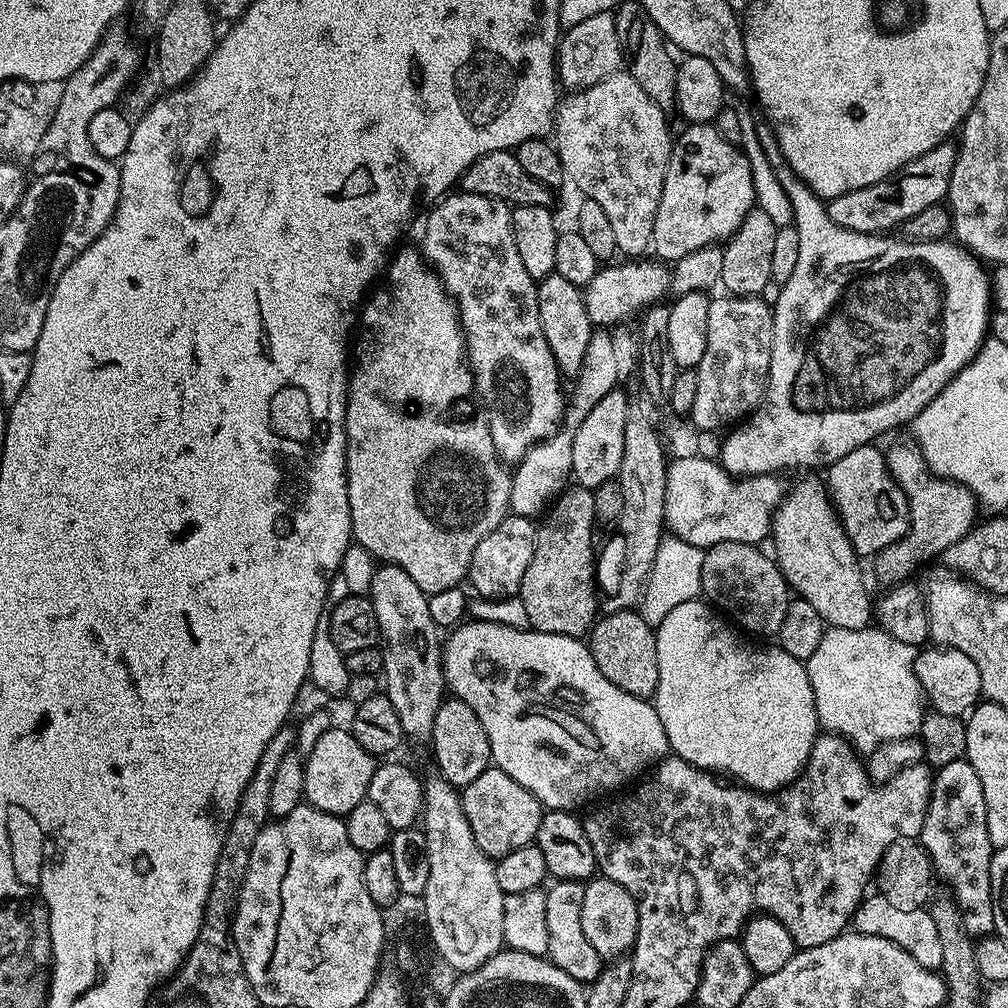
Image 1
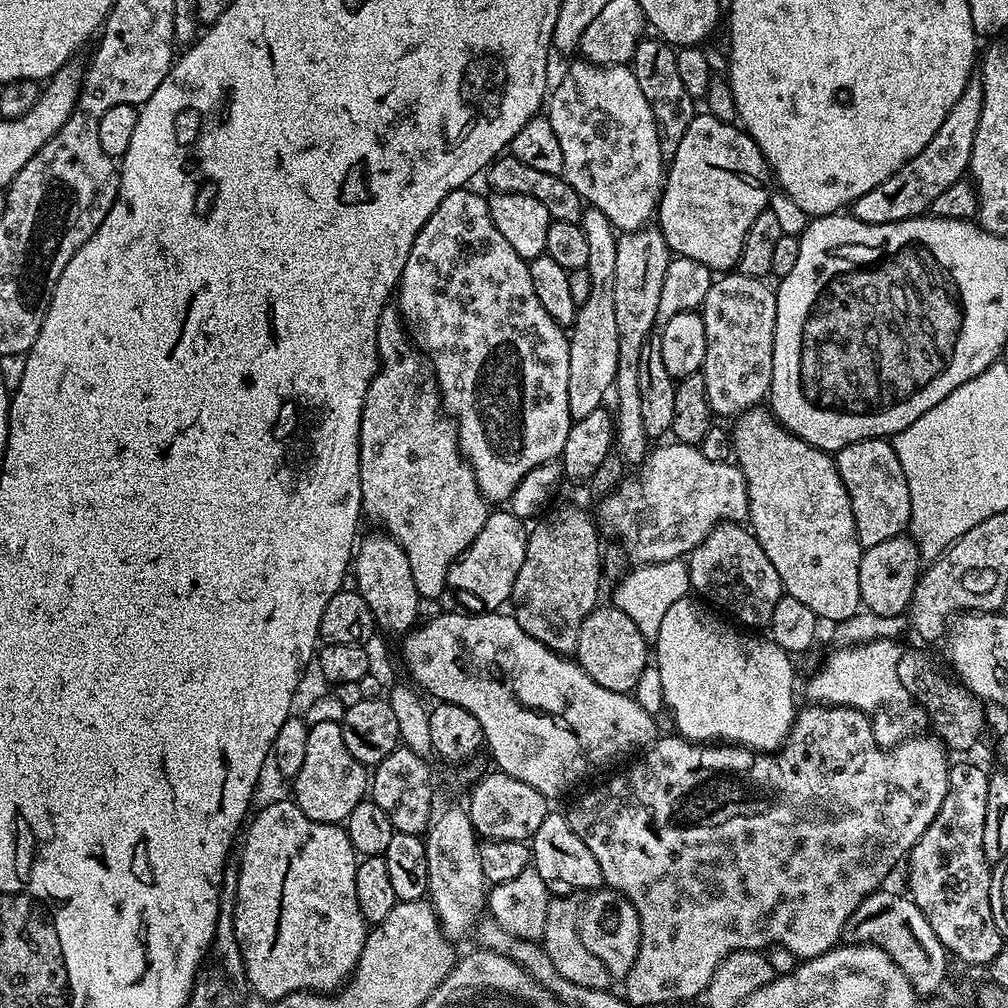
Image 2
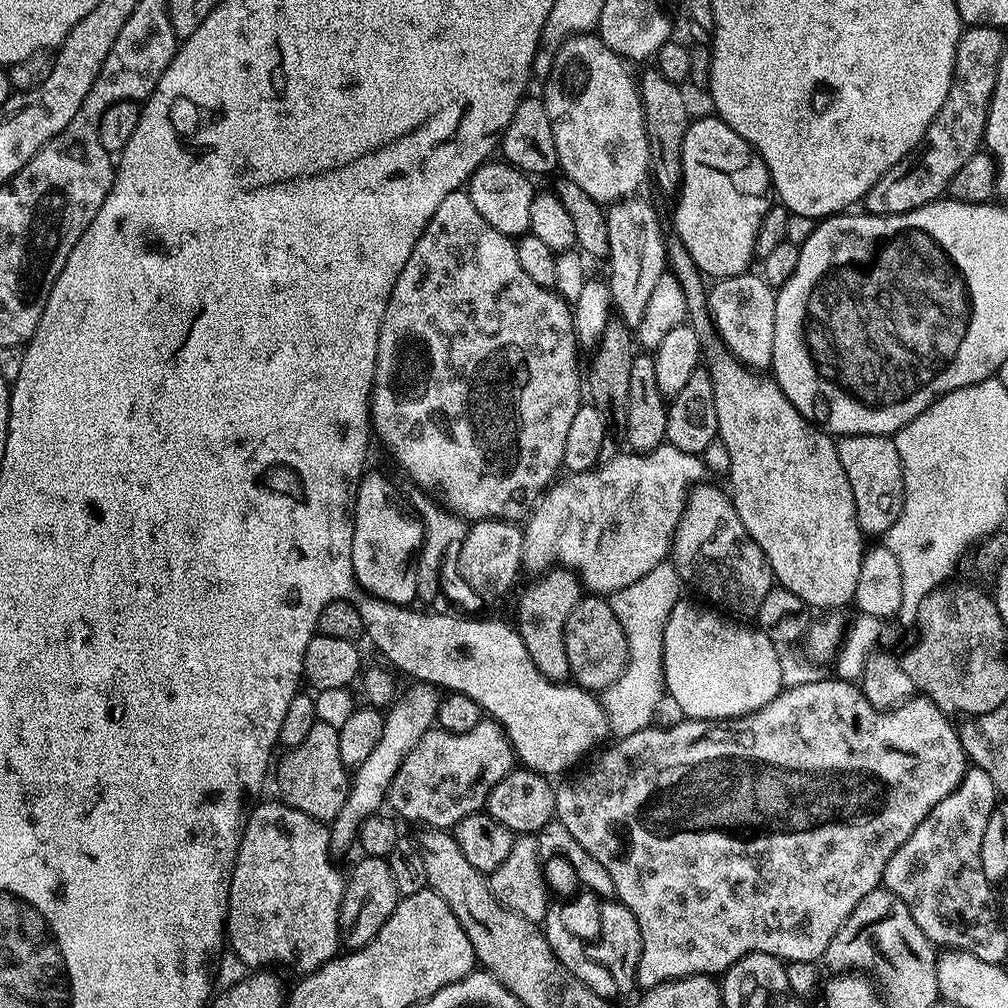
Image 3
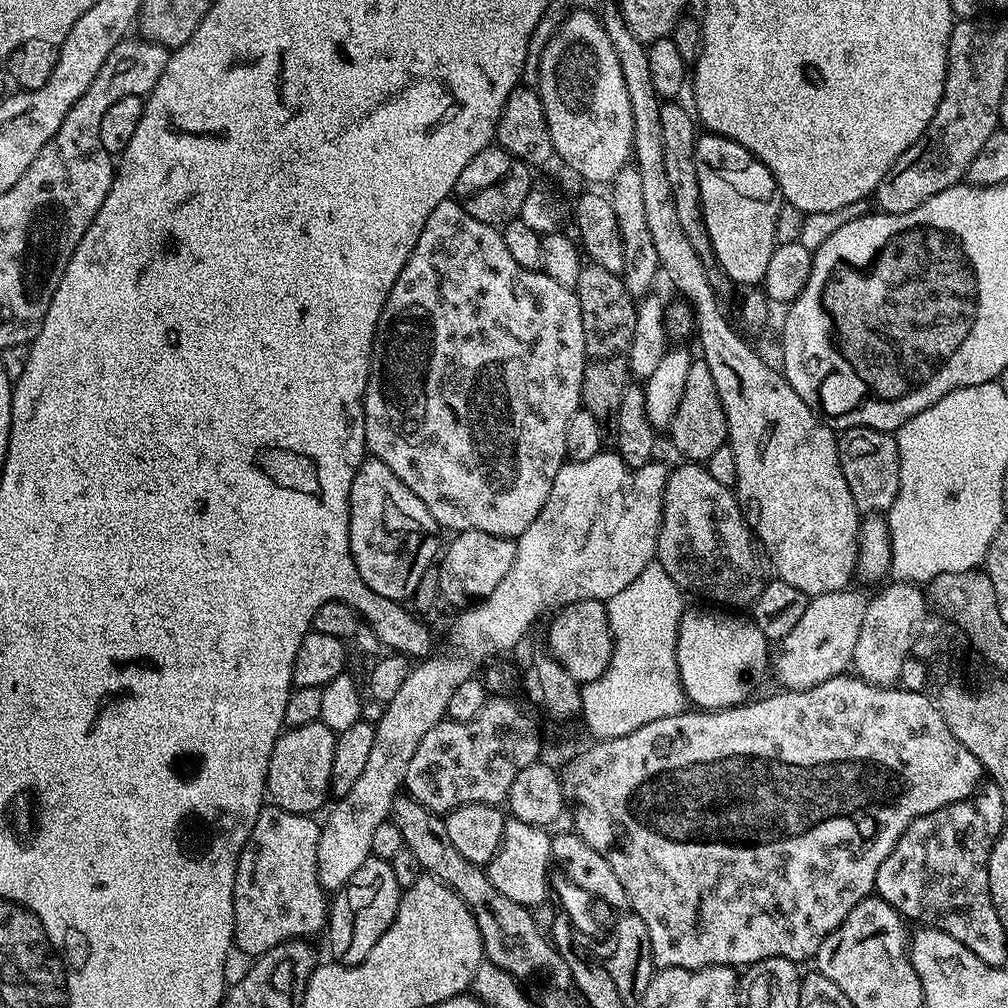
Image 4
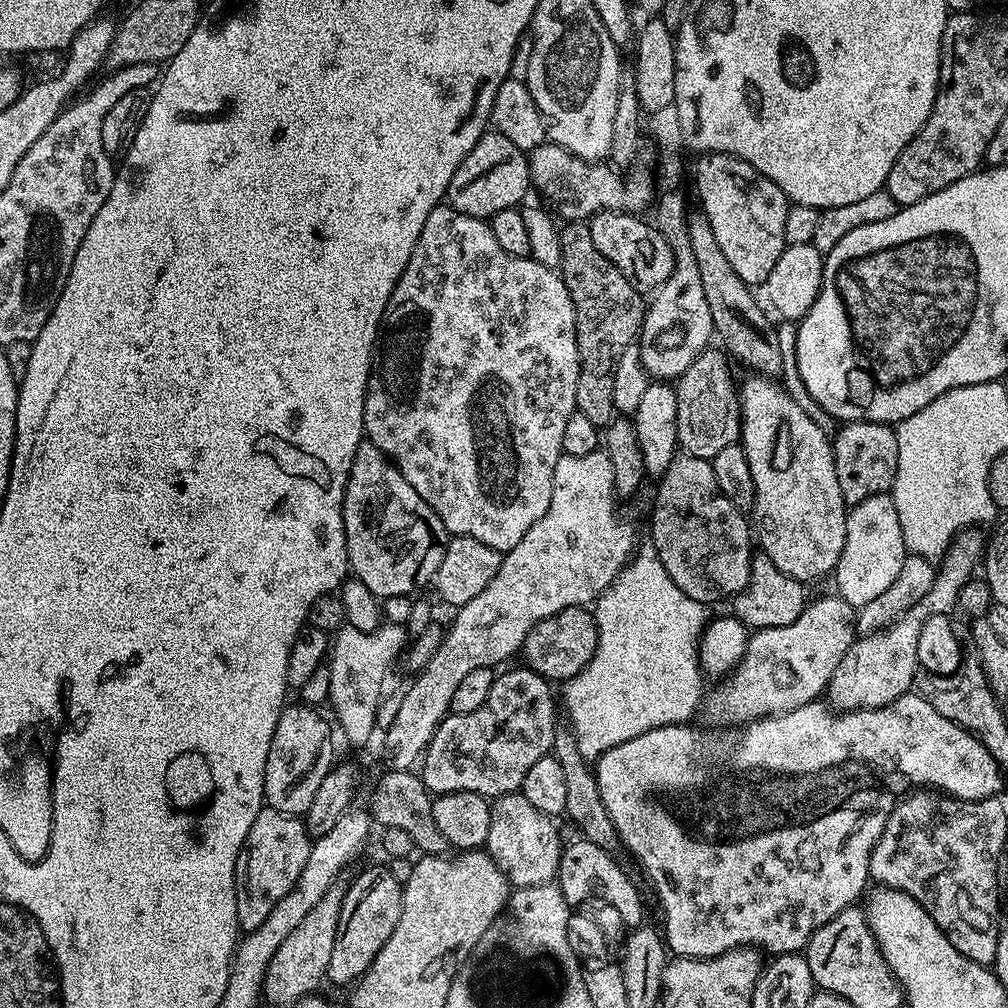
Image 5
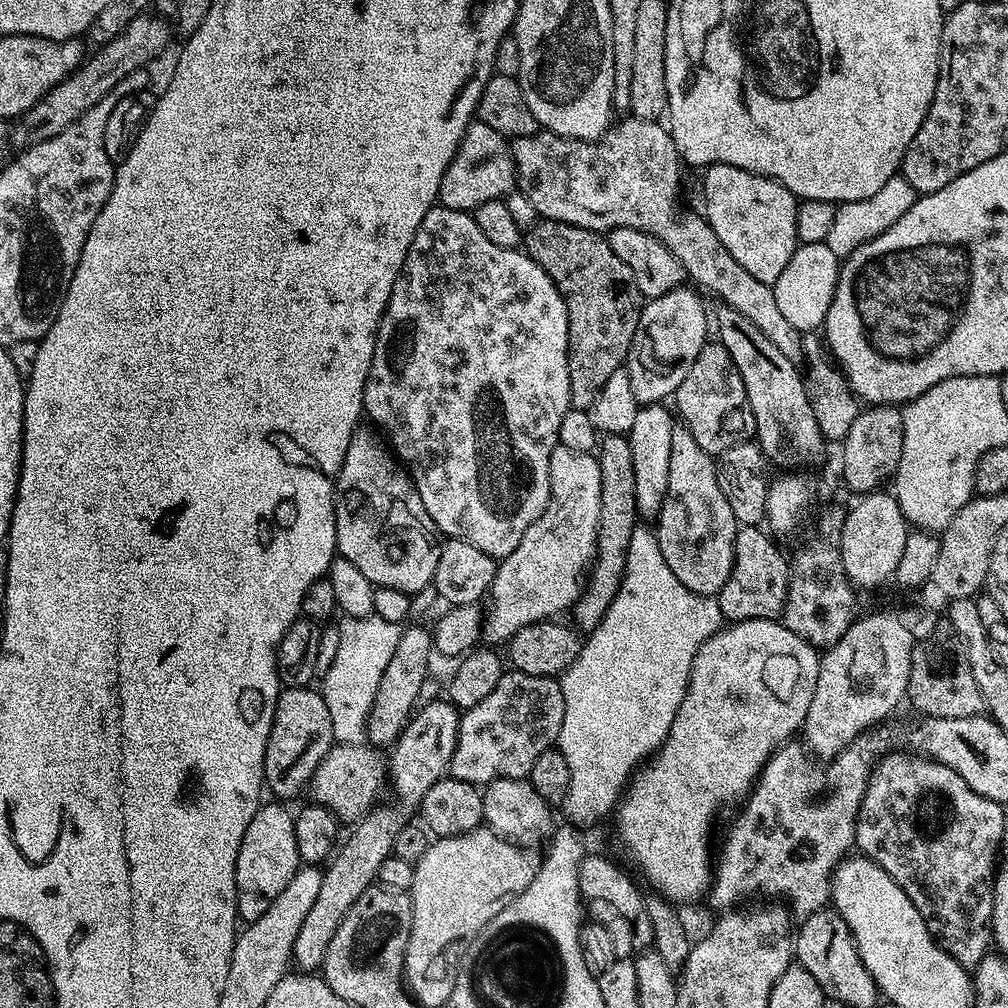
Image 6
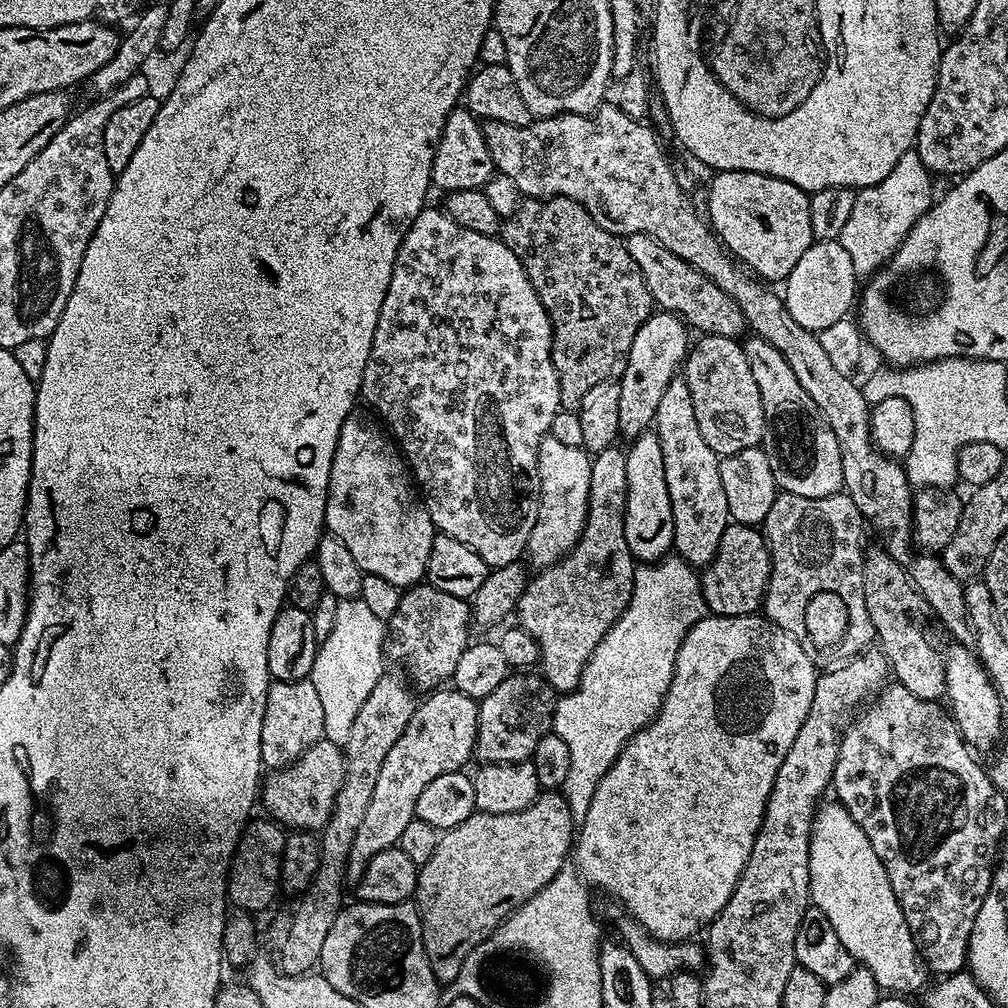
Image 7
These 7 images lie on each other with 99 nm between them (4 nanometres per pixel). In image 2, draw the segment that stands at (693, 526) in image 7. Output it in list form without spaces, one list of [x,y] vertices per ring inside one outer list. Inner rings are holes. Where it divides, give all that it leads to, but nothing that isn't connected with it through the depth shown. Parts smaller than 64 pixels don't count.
[[[725,522],[716,525],[694,551],[687,553],[686,563],[688,583],[693,593],[701,592],[696,594],[709,605],[717,604],[712,606],[721,613],[729,612],[724,614],[745,629],[767,629],[770,618],[774,618],[774,606],[778,606],[780,597],[785,595],[784,586],[778,578],[778,570],[774,570],[774,562],[766,558],[766,550],[762,550],[756,537],[743,523]]]

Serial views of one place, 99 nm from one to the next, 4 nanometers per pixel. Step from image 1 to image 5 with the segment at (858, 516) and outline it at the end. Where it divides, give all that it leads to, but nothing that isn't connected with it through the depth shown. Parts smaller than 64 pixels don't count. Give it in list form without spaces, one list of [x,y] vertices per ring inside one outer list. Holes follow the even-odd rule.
[[[867,421],[845,423],[833,439],[835,474],[841,487],[845,505],[853,506],[868,497],[887,493],[892,486],[898,466],[896,433],[887,424],[870,424]]]

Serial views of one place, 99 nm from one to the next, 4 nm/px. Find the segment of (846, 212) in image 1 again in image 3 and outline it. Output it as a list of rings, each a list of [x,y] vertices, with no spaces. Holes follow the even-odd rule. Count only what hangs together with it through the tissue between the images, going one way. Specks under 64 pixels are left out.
[[[968,26],[961,31],[956,51],[956,75],[952,78],[950,94],[942,110],[928,127],[915,159],[891,168],[868,192],[866,205],[869,213],[897,216],[933,204],[947,193],[948,183],[954,174],[958,174],[962,166],[970,162],[973,154],[981,151],[994,86],[998,82],[998,66],[1006,55],[1004,35],[1001,29],[983,26]]]

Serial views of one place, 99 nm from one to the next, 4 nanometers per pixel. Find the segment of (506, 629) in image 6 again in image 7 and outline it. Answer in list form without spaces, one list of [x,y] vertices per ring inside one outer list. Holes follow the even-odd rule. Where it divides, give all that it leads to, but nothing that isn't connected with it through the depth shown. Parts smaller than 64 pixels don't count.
[[[552,435],[542,438],[538,446],[540,505],[526,549],[527,559],[532,559],[531,567],[535,567],[533,569],[543,570],[557,564],[576,547],[588,517],[591,465],[592,456],[583,447],[564,446]]]

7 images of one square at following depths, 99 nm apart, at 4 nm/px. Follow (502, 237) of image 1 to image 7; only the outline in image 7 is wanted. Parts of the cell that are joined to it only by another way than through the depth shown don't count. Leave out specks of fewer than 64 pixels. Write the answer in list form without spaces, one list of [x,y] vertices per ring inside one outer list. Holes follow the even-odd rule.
[[[426,206],[421,212],[416,215],[415,220],[408,226],[408,232],[402,238],[402,246],[398,246],[398,254],[394,258],[394,270],[390,274],[390,286],[386,290],[386,298],[382,298],[382,310],[378,314],[378,326],[374,330],[374,342],[370,350],[370,358],[366,362],[366,370],[362,374],[362,386],[360,387],[360,396],[369,404],[367,407],[386,425],[387,431],[394,437],[409,469],[414,477],[415,483],[418,485],[419,491],[422,493],[422,503],[424,509],[430,514],[432,525],[439,530],[443,535],[450,538],[458,538],[458,542],[462,542],[466,546],[470,546],[470,550],[474,550],[478,554],[478,558],[482,558],[482,562],[486,562],[489,569],[506,566],[507,563],[519,561],[525,555],[528,547],[528,539],[530,538],[530,530],[534,530],[534,522],[538,514],[538,506],[540,505],[540,479],[538,478],[538,446],[542,442],[542,438],[549,435],[551,423],[554,421],[554,416],[561,412],[560,407],[560,379],[554,370],[554,362],[552,361],[552,323],[546,314],[546,310],[542,306],[542,302],[538,298],[538,294],[534,290],[534,286],[530,282],[530,278],[526,274],[526,270],[522,266],[522,262],[518,262],[518,258],[509,248],[504,245],[504,241],[496,236],[487,236],[486,234],[478,234],[474,230],[466,230],[466,226],[462,226],[458,222],[454,222],[454,218],[450,218],[447,211],[440,212],[432,206]]]

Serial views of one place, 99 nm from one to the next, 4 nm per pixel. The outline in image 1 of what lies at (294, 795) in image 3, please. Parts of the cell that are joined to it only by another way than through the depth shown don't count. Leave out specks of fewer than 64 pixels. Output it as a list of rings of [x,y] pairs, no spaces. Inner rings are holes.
[[[331,726],[319,736],[304,760],[304,800],[326,814],[343,818],[365,800],[377,767],[377,757],[362,750],[347,727]]]

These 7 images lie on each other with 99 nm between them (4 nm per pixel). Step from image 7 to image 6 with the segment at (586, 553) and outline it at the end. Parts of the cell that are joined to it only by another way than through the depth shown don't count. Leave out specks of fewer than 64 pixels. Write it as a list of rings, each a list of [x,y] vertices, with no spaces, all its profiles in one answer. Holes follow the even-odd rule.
[[[605,435],[598,444],[598,459],[602,470],[602,510],[598,514],[596,556],[574,605],[575,627],[584,634],[593,632],[600,625],[610,602],[614,602],[626,570],[626,550],[630,546],[630,534],[634,534],[638,527],[634,498],[634,457],[630,455],[628,437]]]

